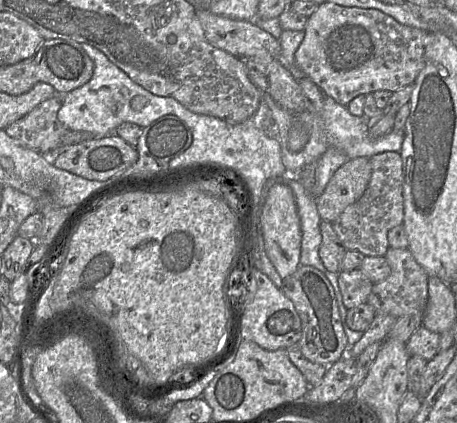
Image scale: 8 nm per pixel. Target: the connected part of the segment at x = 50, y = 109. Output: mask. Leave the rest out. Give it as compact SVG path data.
M62 95L43 101L23 118L10 124L6 133L29 149L46 154L60 146L66 128L58 119Z

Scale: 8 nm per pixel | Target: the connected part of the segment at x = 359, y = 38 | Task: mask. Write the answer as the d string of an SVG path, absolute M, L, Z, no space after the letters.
M330 2L318 6L307 18L304 39L295 52L295 63L323 92L342 106L359 95L385 90L396 92L415 82L423 68L424 50L430 34L417 28L399 24L392 17L375 9L343 7Z

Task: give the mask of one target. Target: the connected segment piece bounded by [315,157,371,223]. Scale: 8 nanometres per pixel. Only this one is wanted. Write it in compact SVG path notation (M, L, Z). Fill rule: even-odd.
M367 157L348 159L326 185L323 193L315 199L321 219L332 223L350 204L356 202L366 190L371 177L371 164Z

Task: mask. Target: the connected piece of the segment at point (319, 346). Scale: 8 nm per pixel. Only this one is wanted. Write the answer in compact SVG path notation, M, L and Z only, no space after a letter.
M299 265L298 269L283 279L283 293L292 301L301 321L299 342L303 356L311 362L330 366L341 359L349 345L344 332L336 296L326 276L313 266Z

